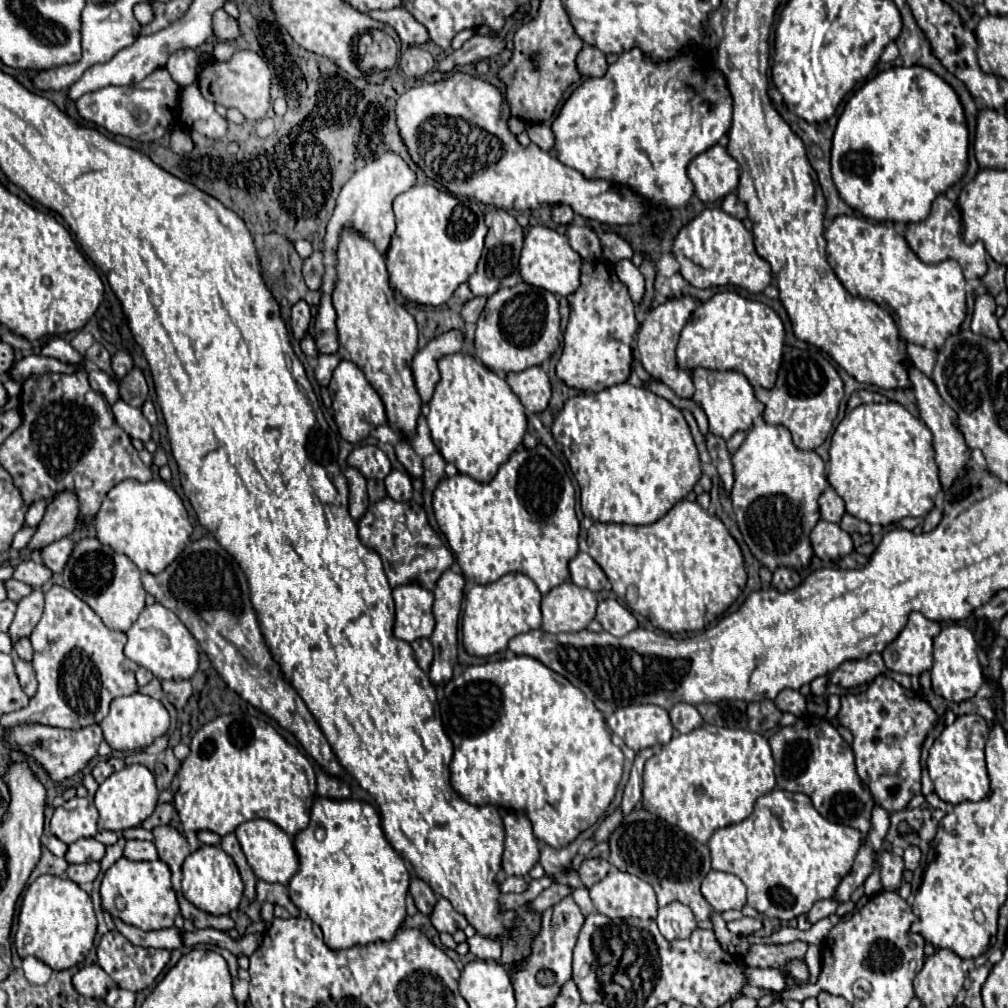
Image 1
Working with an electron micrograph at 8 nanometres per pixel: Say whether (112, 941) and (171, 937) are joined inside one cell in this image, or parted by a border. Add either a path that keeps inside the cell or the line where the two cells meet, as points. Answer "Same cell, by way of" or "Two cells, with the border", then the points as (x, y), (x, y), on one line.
Two cells, with the border (117, 930), (124, 937), (126, 937), (126, 939), (128, 939), (128, 941), (130, 941), (132, 945), (137, 945), (145, 948), (167, 949), (171, 952)

